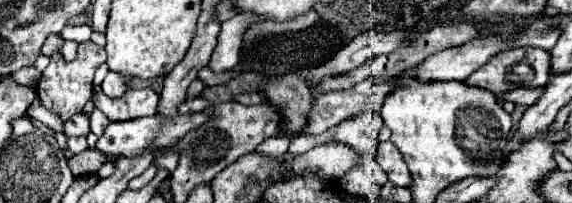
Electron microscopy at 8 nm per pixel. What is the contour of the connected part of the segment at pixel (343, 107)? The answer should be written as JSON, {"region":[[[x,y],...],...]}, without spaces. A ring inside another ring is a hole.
{"region":[[[366,79],[346,91],[332,91],[326,95],[318,95],[304,133],[316,135],[362,111],[368,111],[368,109],[380,111],[382,101],[386,93],[392,89],[392,85],[394,85],[392,81],[374,85],[370,79]]]}

